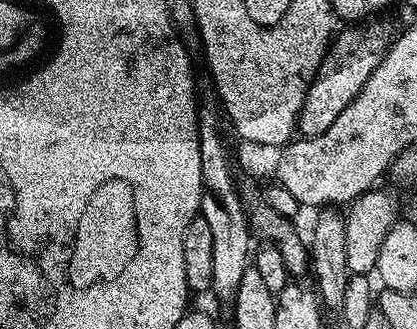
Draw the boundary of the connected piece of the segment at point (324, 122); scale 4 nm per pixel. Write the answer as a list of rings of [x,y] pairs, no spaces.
[[[378,16],[371,17],[353,24],[346,24],[335,33],[330,49],[326,51],[324,60],[312,80],[312,84],[306,93],[306,99],[302,110],[298,113],[297,133],[304,138],[320,136],[331,126],[336,124],[336,116],[356,100],[360,88],[368,84],[368,76],[376,72],[376,64],[380,64],[382,57],[386,55],[386,49],[390,47],[392,33],[390,26]]]

